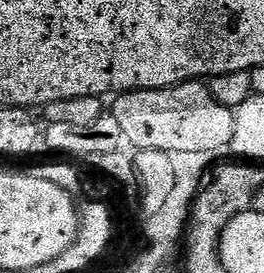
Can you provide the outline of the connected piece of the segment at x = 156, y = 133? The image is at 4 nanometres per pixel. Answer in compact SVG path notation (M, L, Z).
M202 81L181 83L175 87L164 89L148 89L147 91L124 91L117 96L112 113L120 125L120 133L127 144L139 151L166 151L172 153L208 153L213 156L217 151L225 152L232 141L234 128L234 111L220 105L216 97L212 97L209 86Z

